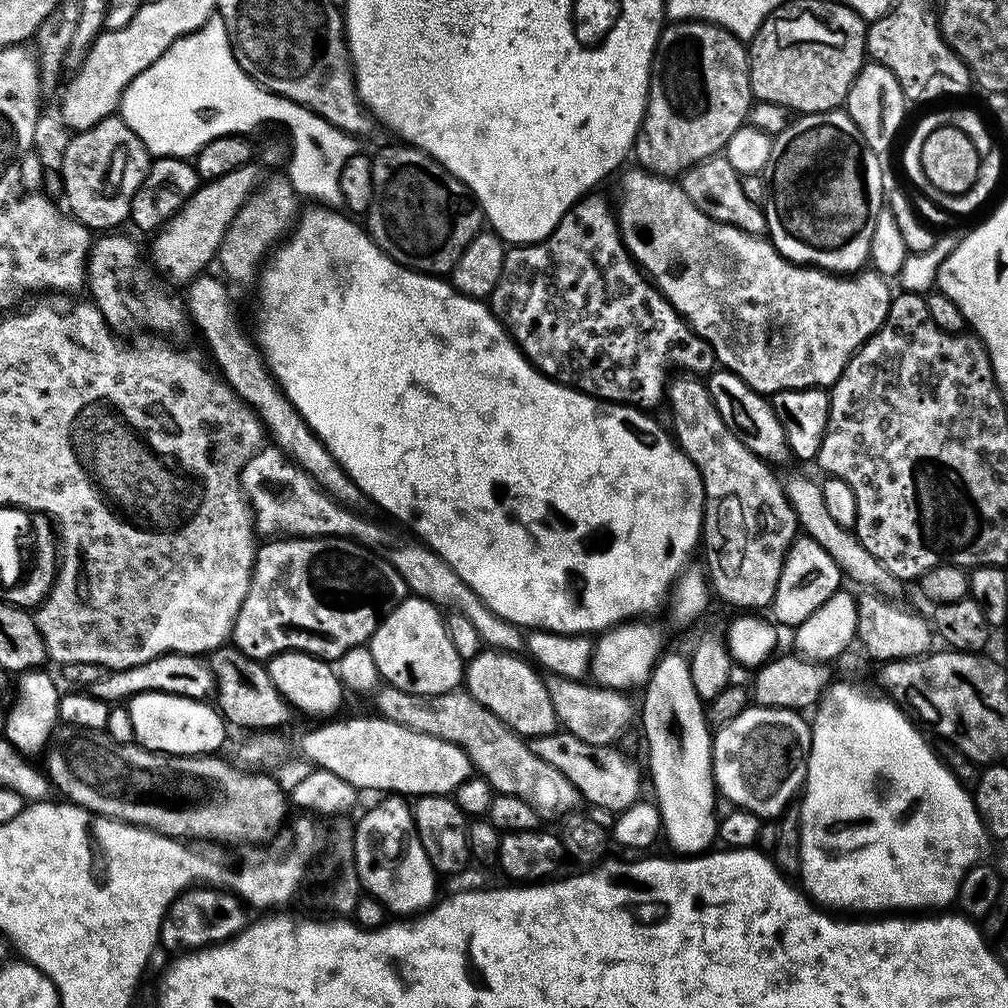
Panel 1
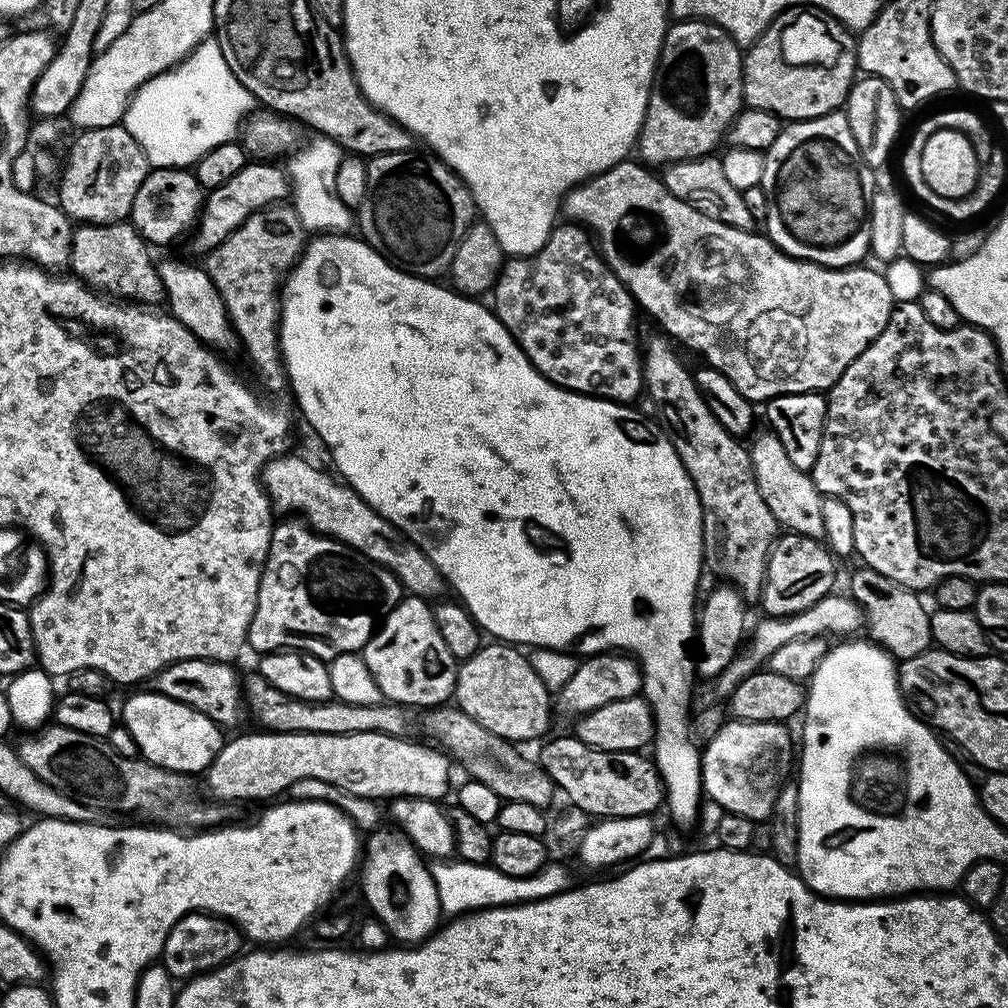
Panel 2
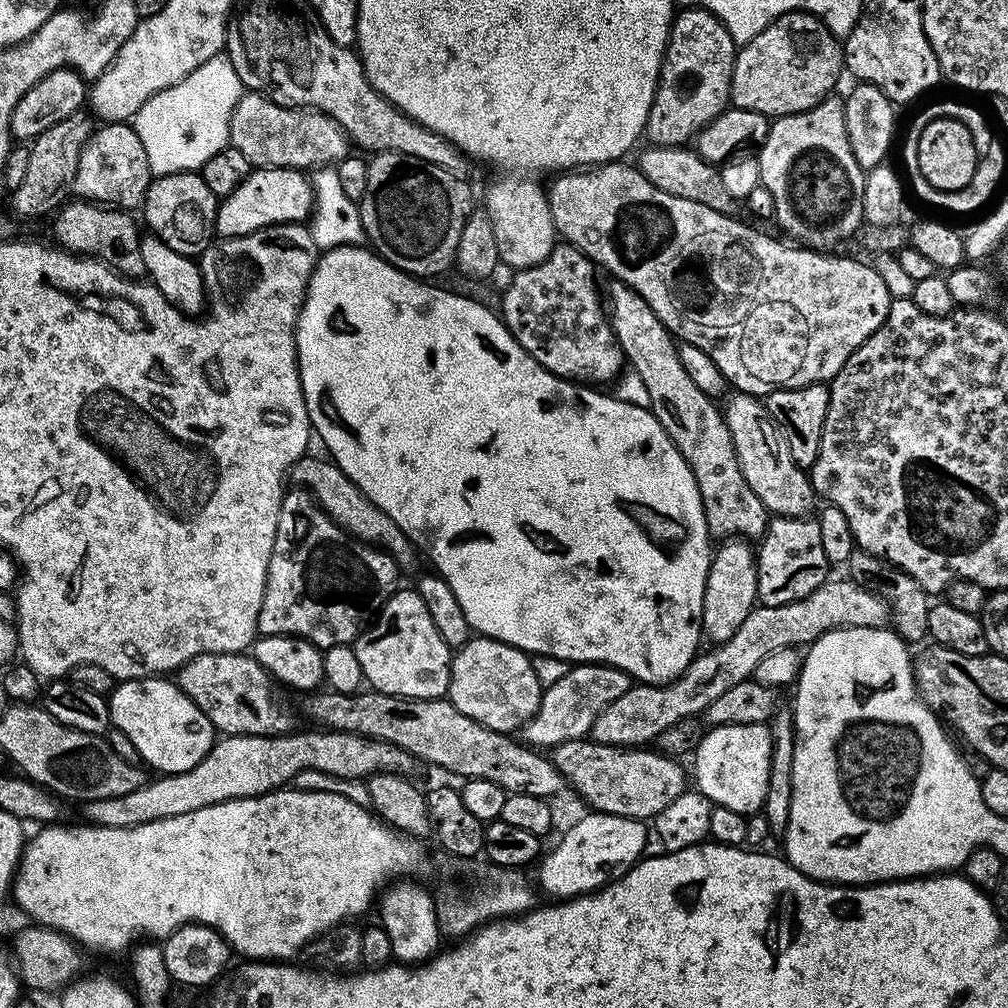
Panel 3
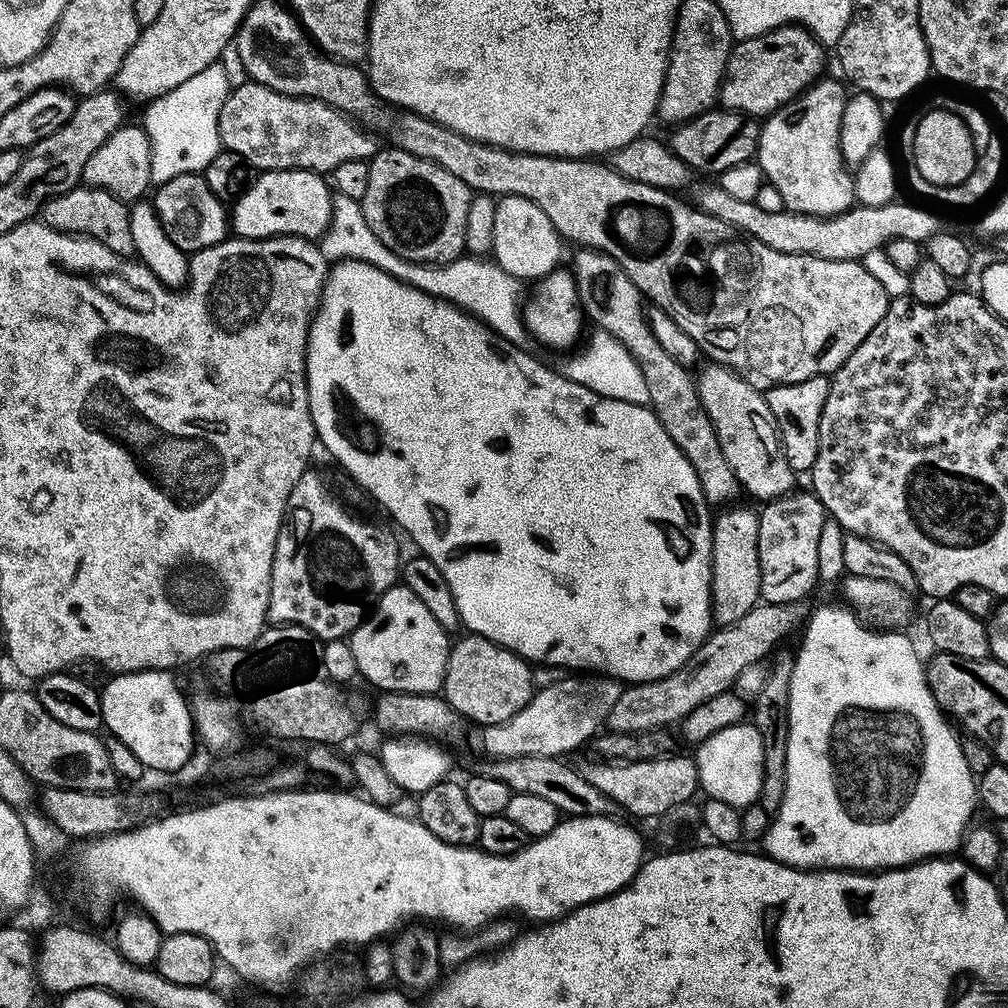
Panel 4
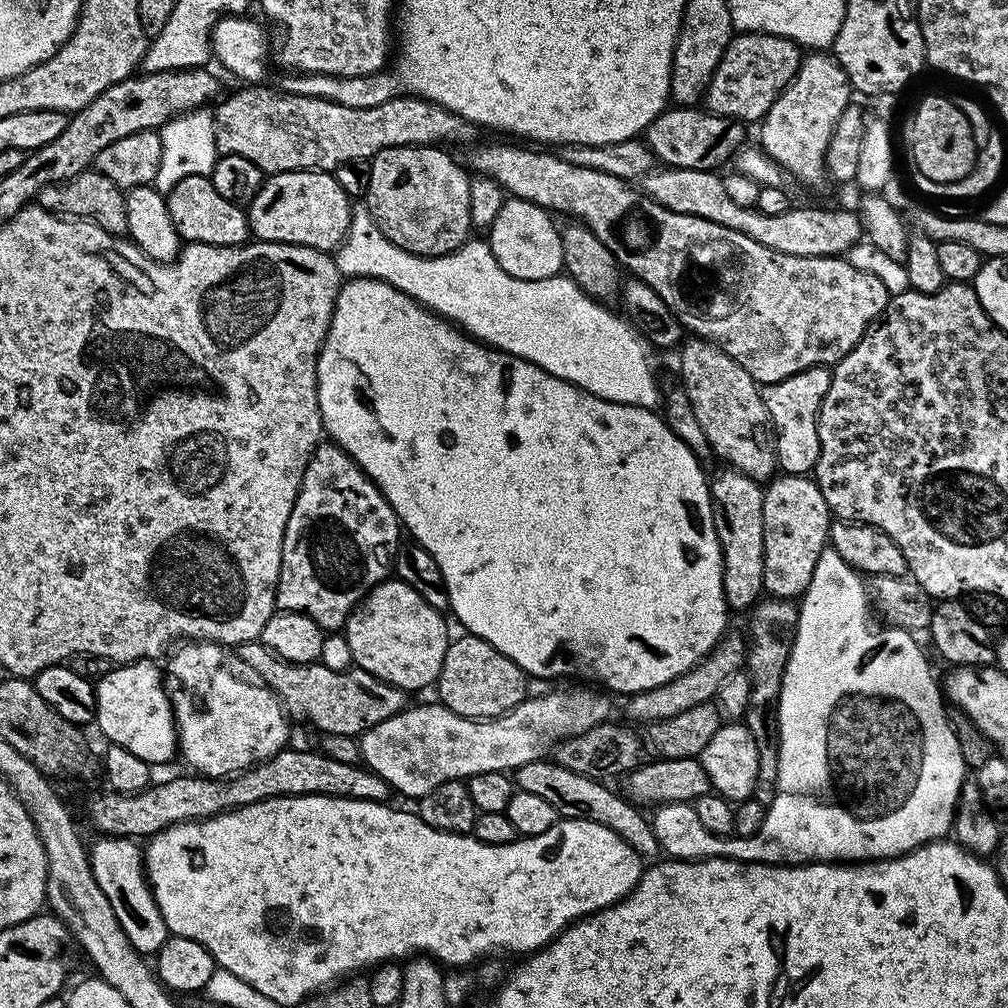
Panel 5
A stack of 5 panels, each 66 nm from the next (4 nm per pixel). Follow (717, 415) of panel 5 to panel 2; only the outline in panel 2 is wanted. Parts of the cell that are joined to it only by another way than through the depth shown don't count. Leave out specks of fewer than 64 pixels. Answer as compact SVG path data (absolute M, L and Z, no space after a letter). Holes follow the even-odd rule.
M765 430L761 436L753 435L750 443L750 455L752 458L752 473L758 482L758 490L762 494L762 498L766 498L766 504L770 506L770 512L774 514L777 525L783 526L788 532L797 532L800 536L823 537L824 519L822 518L822 506L825 497L814 486L811 475L802 470L798 470L798 466L794 466L794 462L790 462L790 457L786 454L786 446L782 446L782 442L776 433L771 430Z

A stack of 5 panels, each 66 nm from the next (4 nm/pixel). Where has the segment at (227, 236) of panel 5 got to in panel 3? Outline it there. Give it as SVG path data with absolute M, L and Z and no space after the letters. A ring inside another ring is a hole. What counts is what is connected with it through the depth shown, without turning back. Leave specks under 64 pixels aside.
M199 171L175 172L156 176L149 183L142 201L147 231L162 238L170 250L178 250L183 256L199 257L207 250L216 236L216 205L218 197L202 182Z

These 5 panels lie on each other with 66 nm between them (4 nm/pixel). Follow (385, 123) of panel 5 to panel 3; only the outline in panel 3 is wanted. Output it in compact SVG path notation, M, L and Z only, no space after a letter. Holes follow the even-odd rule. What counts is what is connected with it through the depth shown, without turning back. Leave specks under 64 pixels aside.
M251 90L245 91L238 106L234 106L228 123L228 143L245 158L250 158L253 169L315 170L339 164L350 152L347 134L326 114L313 108L283 108Z

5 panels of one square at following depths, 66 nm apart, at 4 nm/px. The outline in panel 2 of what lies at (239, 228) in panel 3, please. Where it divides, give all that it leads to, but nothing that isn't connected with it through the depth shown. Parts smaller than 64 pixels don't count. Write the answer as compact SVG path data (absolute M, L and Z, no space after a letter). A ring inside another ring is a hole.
M250 162L242 170L238 170L234 178L222 182L222 186L211 189L205 195L204 207L200 210L200 218L191 237L193 246L201 254L211 252L223 240L230 238L230 234L234 234L234 230L238 230L248 216L253 216L255 212L261 212L263 208L283 201L289 192L290 181L287 171L279 163Z

